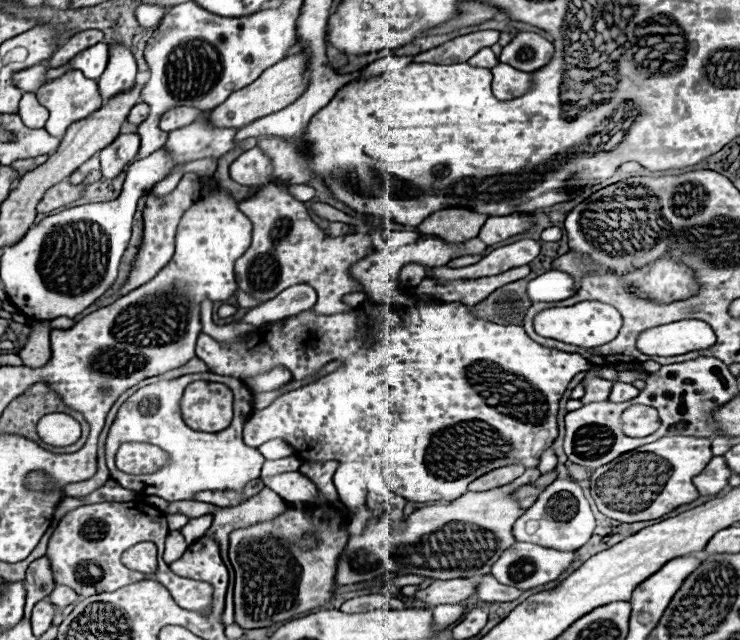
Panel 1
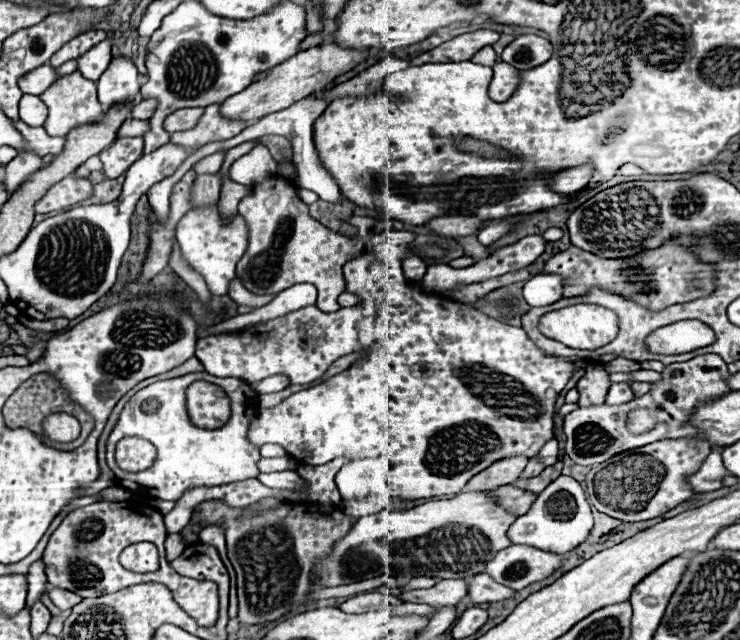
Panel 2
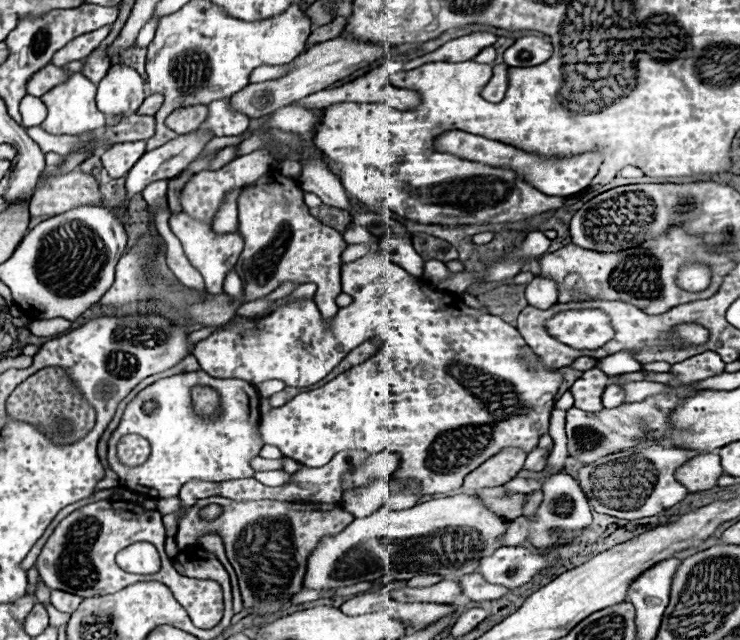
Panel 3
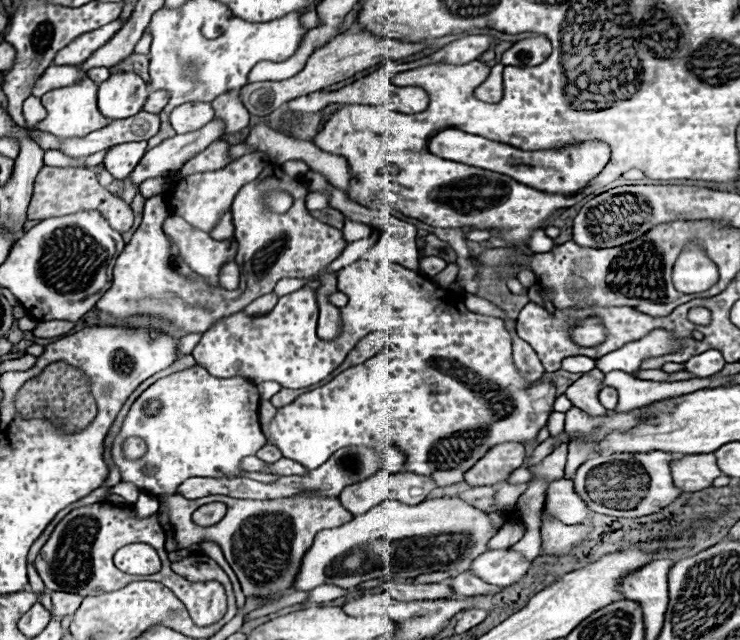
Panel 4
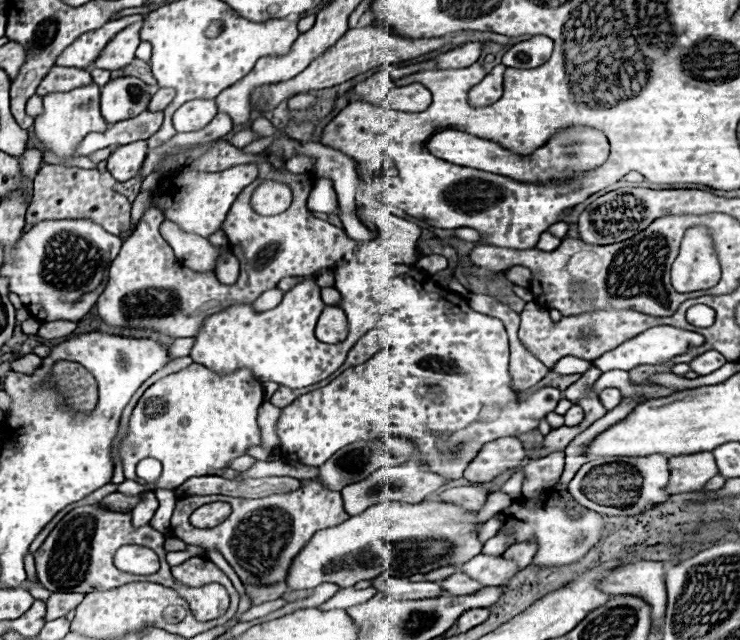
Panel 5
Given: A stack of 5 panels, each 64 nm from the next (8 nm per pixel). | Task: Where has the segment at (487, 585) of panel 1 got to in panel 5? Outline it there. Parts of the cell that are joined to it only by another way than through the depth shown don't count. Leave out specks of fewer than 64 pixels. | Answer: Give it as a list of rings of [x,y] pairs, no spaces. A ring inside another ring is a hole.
[[[456,572],[444,580],[440,580],[440,586],[444,592],[452,594],[452,596],[466,596],[472,592],[478,592],[480,588],[484,588],[482,584],[476,584],[476,580],[464,576],[462,572]]]

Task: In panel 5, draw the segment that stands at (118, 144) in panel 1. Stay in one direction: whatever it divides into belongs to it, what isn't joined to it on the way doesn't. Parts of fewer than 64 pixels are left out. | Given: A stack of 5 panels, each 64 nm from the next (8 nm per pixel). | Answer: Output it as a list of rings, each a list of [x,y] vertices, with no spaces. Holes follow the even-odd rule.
[[[138,140],[136,144],[126,144],[114,150],[108,158],[108,172],[118,180],[126,182],[134,176],[138,176],[144,160],[146,160],[146,142]]]

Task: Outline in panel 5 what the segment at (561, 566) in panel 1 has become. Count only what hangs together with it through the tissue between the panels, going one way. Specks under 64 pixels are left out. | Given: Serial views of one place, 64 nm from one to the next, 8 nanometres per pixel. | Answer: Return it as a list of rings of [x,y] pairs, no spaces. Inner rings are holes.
[[[478,554],[462,566],[462,572],[478,580],[482,586],[500,586],[508,584],[508,580],[516,576],[518,568],[512,560],[506,560],[502,556]]]

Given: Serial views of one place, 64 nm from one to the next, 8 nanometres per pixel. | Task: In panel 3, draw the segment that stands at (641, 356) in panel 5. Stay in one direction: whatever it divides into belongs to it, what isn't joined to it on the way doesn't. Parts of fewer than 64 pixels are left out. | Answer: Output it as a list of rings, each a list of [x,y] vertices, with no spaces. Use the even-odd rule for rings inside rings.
[[[622,350],[622,352],[610,354],[610,356],[606,356],[606,358],[600,358],[596,366],[598,366],[602,372],[606,372],[608,376],[638,372],[638,370],[642,370],[642,366],[640,366],[640,362],[634,358],[634,354],[636,354],[636,352],[632,352],[632,350]]]

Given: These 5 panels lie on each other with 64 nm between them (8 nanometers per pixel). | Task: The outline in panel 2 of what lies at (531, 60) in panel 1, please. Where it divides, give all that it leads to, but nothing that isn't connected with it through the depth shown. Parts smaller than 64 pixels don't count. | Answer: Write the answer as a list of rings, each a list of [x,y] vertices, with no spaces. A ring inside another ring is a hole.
[[[524,34],[518,36],[510,46],[504,48],[502,60],[512,64],[516,70],[528,70],[534,66],[544,64],[552,56],[552,44],[546,38]]]

